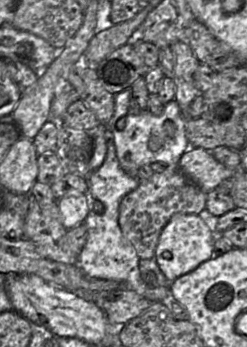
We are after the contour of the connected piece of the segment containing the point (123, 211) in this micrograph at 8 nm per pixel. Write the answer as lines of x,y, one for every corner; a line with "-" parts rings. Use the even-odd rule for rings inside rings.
167,166
159,173
154,173
151,178
128,193
119,206
119,226
125,238
133,245
140,259
151,259
155,256
155,250
164,226
171,217
177,213
196,214
206,216
207,192
203,191
196,183
187,177
178,166

